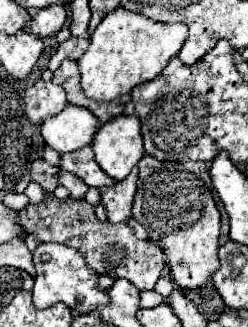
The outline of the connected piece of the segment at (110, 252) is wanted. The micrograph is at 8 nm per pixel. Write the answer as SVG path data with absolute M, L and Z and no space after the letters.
M48 194L46 202L28 204L22 212L22 226L28 234L34 234L38 242L58 242L76 248L84 254L88 266L98 274L104 270L104 274L112 278L126 278L140 292L154 290L164 270L164 252L156 244L138 240L134 230L126 224L100 222L94 214L94 206L90 206L86 200L68 198L66 202L60 202L54 194Z

